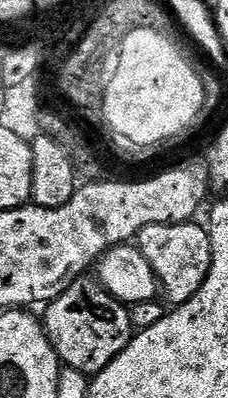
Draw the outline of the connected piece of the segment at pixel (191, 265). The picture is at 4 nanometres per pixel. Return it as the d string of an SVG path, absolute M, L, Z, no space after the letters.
M198 222L185 224L152 224L143 223L138 232L136 246L148 258L154 273L158 276L161 291L166 292L165 299L171 305L177 306L188 302L198 293L200 286L210 273L212 250L210 249L210 234Z

